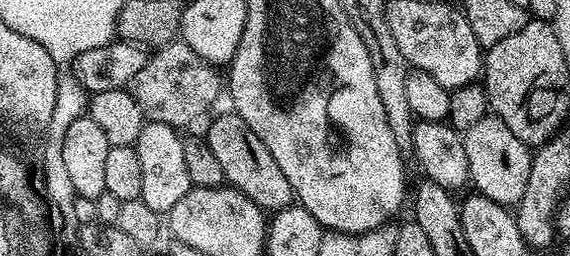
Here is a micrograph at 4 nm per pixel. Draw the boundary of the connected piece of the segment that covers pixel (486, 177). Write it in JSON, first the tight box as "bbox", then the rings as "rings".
{"bbox":[463,115,532,207],"rings":[[[486,115],[463,133],[465,155],[469,158],[470,184],[476,185],[478,196],[493,199],[493,203],[508,207],[518,206],[525,195],[525,183],[529,183],[532,150],[503,120],[494,115]]]}

